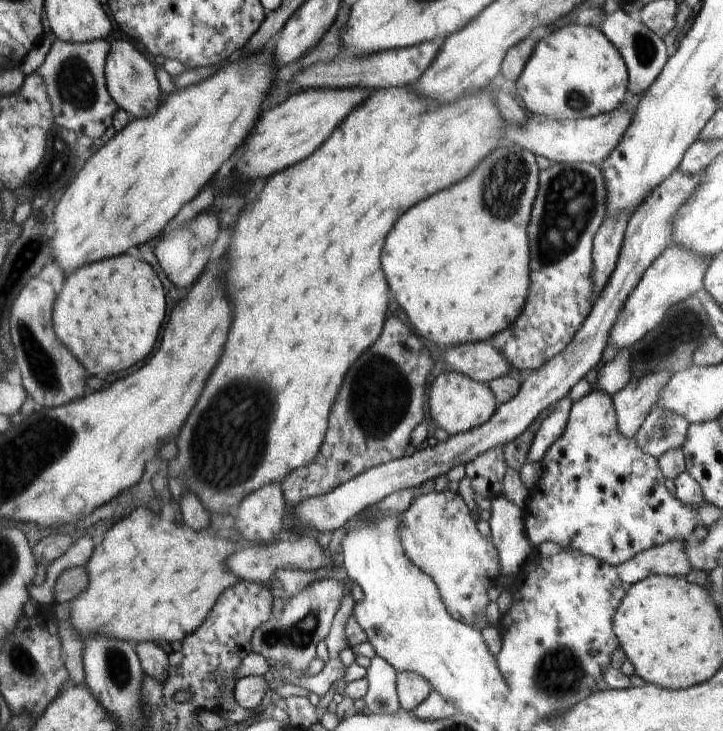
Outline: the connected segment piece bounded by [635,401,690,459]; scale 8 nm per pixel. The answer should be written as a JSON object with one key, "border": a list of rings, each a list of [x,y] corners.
{"border":[[[658,401],[635,434],[636,444],[642,452],[658,459],[668,450],[681,448],[689,425],[684,416],[670,412]]]}

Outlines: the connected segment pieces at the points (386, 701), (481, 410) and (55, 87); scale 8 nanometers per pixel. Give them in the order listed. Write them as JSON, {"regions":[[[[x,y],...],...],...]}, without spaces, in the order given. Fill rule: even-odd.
{"regions":[[[[376,655],[367,668],[368,690],[364,695],[366,709],[372,714],[396,714],[401,710],[396,692],[397,670],[386,660]]],[[[442,372],[430,388],[428,408],[437,428],[448,435],[462,434],[488,422],[499,407],[499,403],[487,383],[480,383],[458,372]]],[[[56,39],[47,52],[37,72],[44,78],[46,94],[51,97],[53,112],[57,114],[58,126],[64,126],[88,138],[98,139],[113,124],[118,104],[112,100],[105,76],[105,64],[109,58],[110,44],[107,40],[70,43]]]]}

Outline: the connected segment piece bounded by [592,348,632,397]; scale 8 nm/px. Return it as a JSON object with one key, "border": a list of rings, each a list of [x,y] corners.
{"border":[[[622,348],[618,351],[614,359],[606,362],[598,371],[596,382],[592,388],[598,389],[604,394],[613,397],[616,392],[620,392],[622,388],[628,384],[631,374],[630,351],[628,348]]]}

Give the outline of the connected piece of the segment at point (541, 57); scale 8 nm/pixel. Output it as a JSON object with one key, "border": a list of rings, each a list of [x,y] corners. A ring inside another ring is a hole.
{"border":[[[576,23],[552,30],[548,36],[538,40],[522,74],[516,79],[516,92],[524,100],[526,110],[530,110],[533,115],[546,116],[547,119],[557,121],[578,120],[620,108],[626,98],[628,83],[626,64],[618,49],[599,28]]]}

